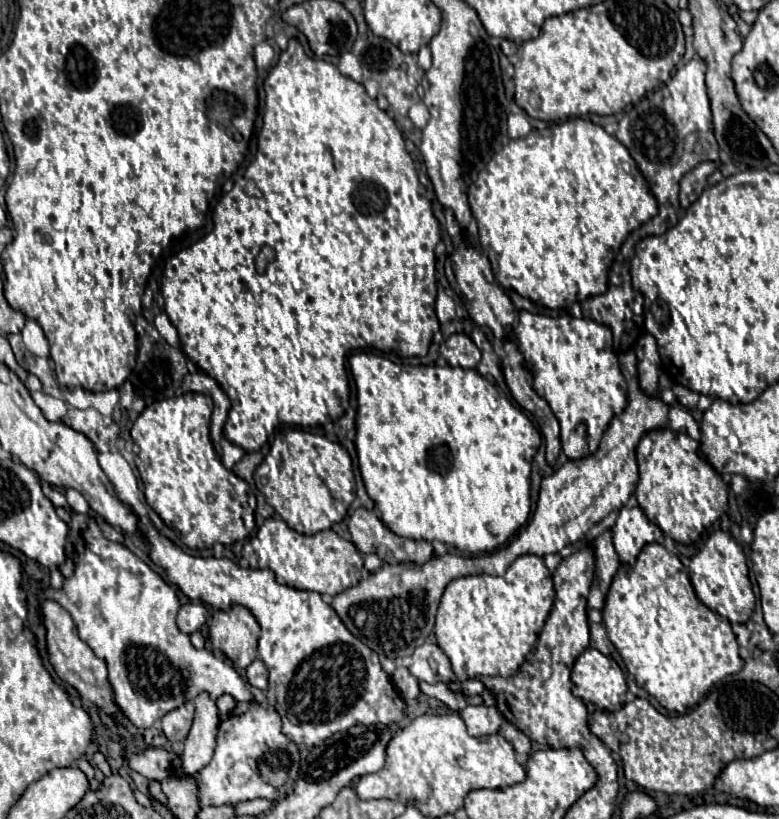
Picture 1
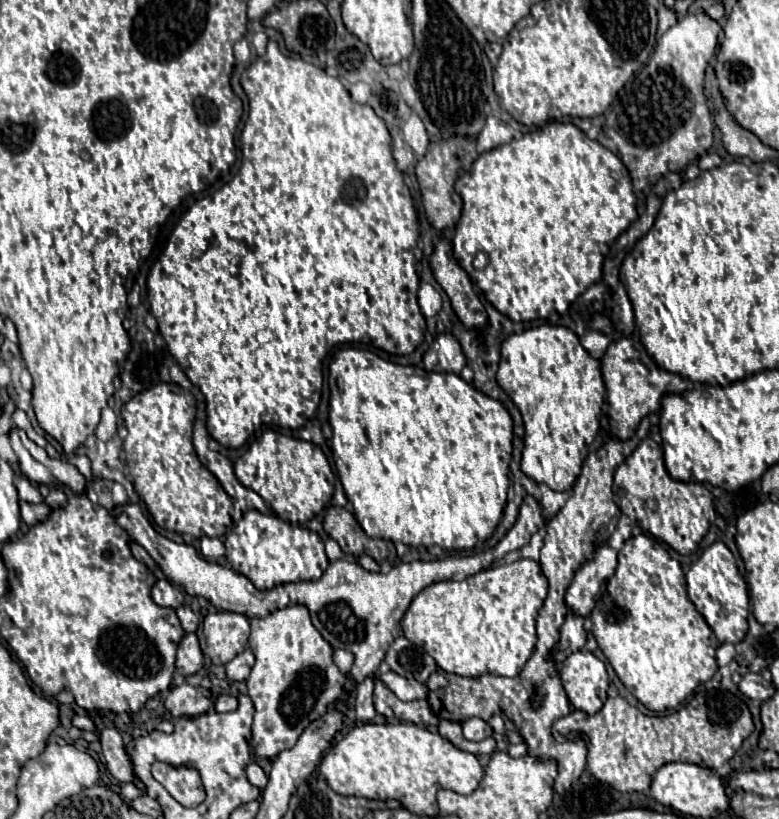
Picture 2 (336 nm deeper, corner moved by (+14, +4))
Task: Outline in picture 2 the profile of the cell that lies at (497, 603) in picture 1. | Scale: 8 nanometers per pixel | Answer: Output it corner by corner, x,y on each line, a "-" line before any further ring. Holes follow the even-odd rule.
518,559
516,563
480,571
462,581
438,581
422,589
406,609
400,627
404,637
422,647
440,669
446,673
456,673
460,677
480,677
480,675
504,675
516,677
522,665
530,659
536,641
534,621
538,609
542,607
548,593
548,581
540,565
532,559

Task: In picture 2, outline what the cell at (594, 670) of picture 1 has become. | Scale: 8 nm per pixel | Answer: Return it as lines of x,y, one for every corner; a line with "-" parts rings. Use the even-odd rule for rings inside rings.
580,649
580,651
572,653
562,663
560,681
562,681
562,687
564,687
564,691
568,695
568,701
572,703
574,709
584,711
588,715
594,715
594,713
598,713
602,709
602,705
604,705
604,693
608,689
608,673
606,673
606,665
596,655
592,655
586,649

